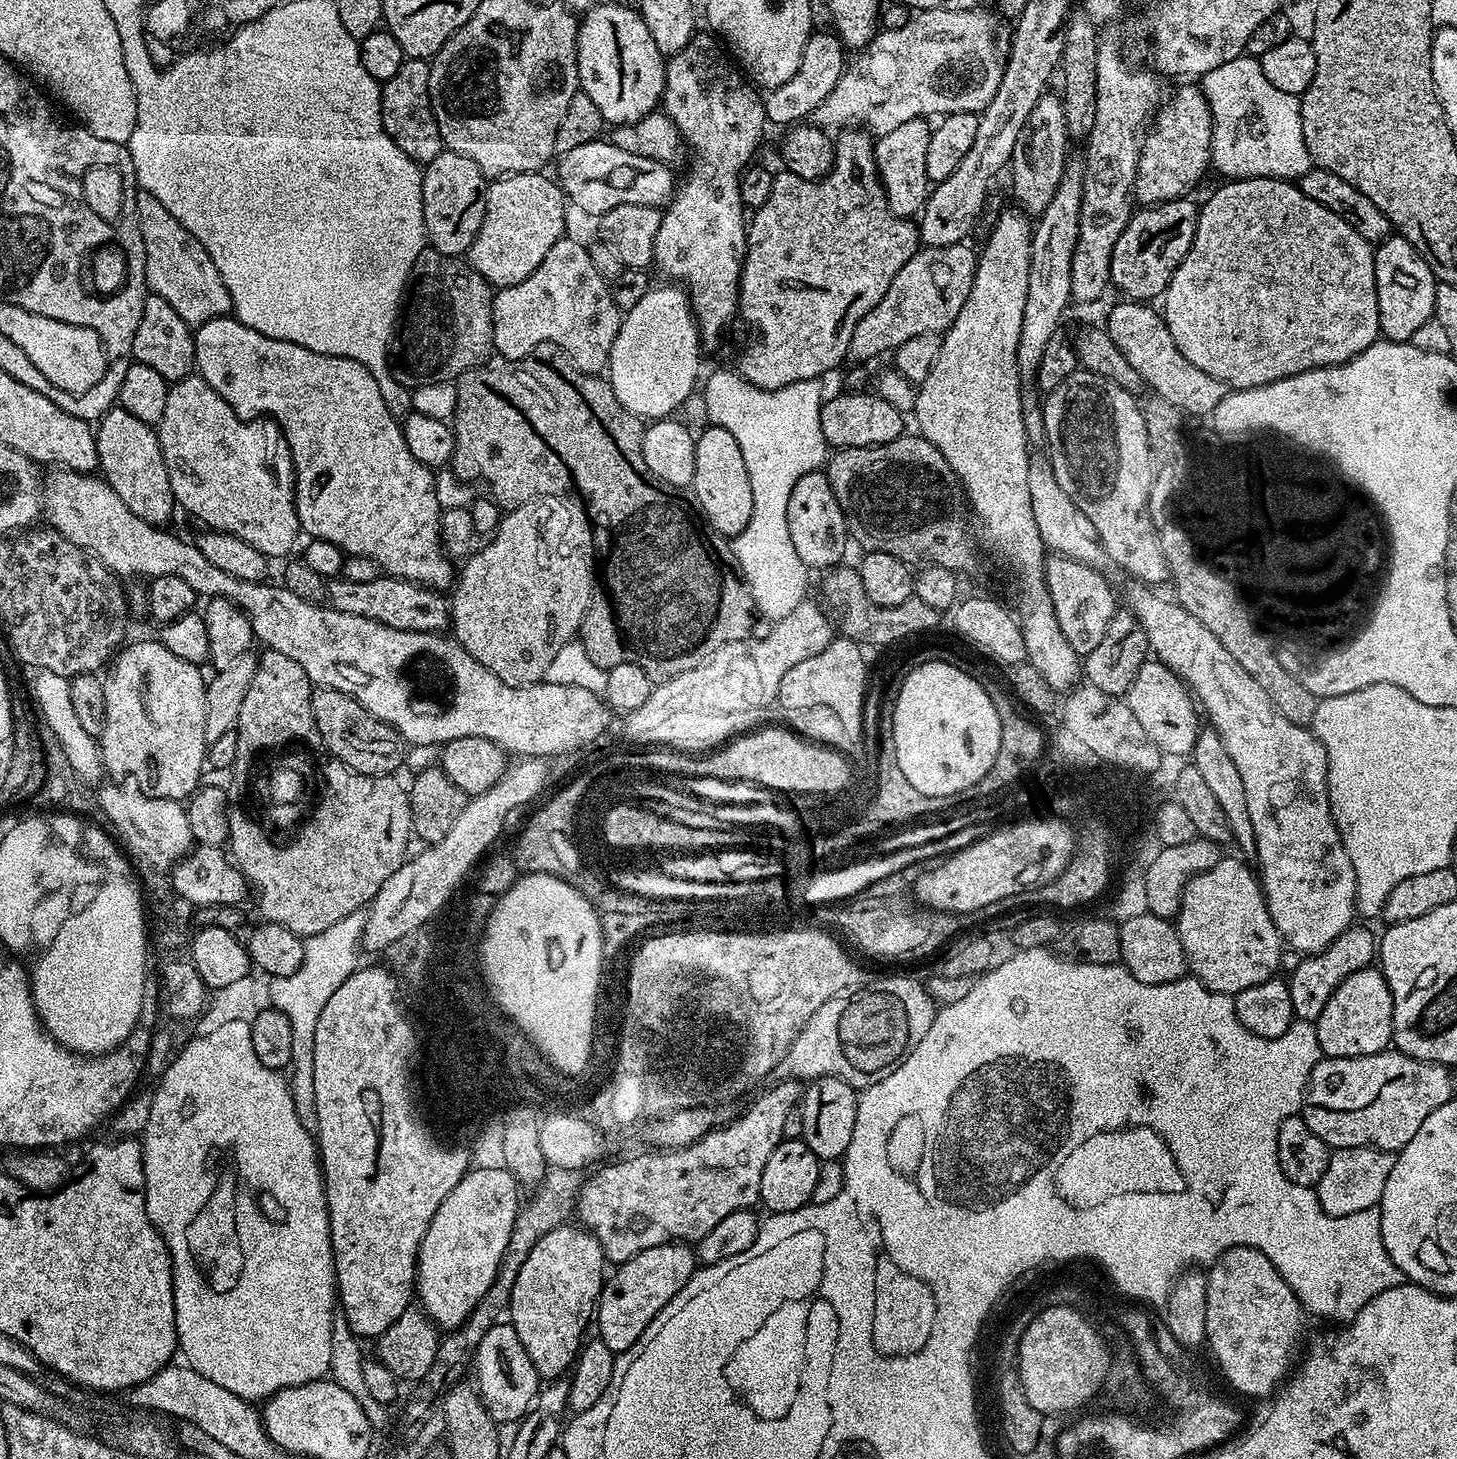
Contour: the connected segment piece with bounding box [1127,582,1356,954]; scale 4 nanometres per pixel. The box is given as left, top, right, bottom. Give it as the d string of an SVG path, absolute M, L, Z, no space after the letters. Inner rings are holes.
M1143 582L1131 586L1127 607L1138 618L1142 630L1146 630L1151 655L1161 660L1188 685L1203 715L1204 712L1208 715L1207 723L1222 738L1222 746L1226 746L1226 754L1230 754L1242 778L1246 807L1250 809L1250 822L1254 826L1256 839L1254 860L1260 863L1258 879L1264 889L1264 901L1270 910L1270 918L1280 931L1281 941L1300 952L1296 954L1321 952L1330 946L1330 942L1334 942L1334 938L1338 938L1338 934L1352 927L1356 916L1354 866L1350 866L1350 854L1346 854L1346 846L1342 846L1342 838L1332 818L1328 801L1328 759L1322 742L1305 725L1282 718L1274 702L1270 702L1266 690L1238 666L1233 655L1214 638L1210 630L1175 599L1167 600L1159 596L1156 593L1159 591Z

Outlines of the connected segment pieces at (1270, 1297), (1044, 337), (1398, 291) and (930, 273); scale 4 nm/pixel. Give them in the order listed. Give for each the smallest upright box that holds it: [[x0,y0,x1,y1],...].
[[1206,1246,1305,1397],[1018,159,1084,382],[1374,235,1436,344],[847,242,978,364]]

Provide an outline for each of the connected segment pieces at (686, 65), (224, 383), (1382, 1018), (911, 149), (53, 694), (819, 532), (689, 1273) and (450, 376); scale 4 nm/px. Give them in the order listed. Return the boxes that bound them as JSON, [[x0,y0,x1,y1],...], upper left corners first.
[[652,35,766,345],[194,315,454,590],[1314,967,1394,1057],[875,119,932,218],[28,670,106,785],[786,470,850,570],[595,1242,698,1354],[394,246,494,384]]

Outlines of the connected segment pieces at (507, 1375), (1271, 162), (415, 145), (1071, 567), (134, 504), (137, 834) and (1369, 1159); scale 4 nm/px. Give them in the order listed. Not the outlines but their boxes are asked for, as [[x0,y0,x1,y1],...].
[[470,1322,542,1422],[1202,54,1314,182],[380,59,445,166],[1044,554,1118,658],[94,406,178,526],[98,784,194,870],[1314,1148,1396,1216]]

